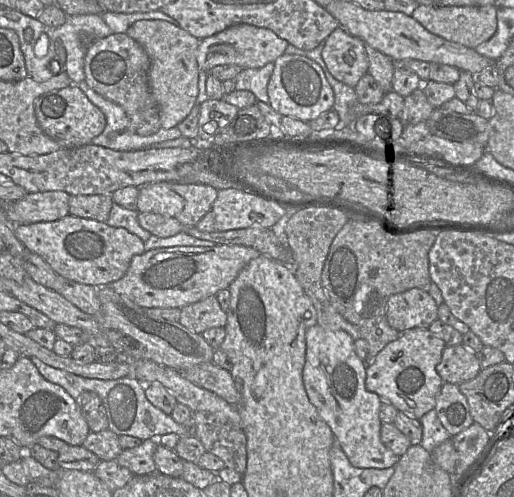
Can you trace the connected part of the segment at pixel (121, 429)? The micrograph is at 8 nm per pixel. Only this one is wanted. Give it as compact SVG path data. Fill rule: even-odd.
M30 357L30 359L47 381L64 388L75 400L83 392L96 393L104 405L108 429L118 436L133 436L142 441L150 438L158 439L169 433L175 433L179 437L189 437L183 424L175 422L171 415L151 404L145 395L145 384L142 384L135 377L127 376L115 380L85 378L51 367L36 357Z

